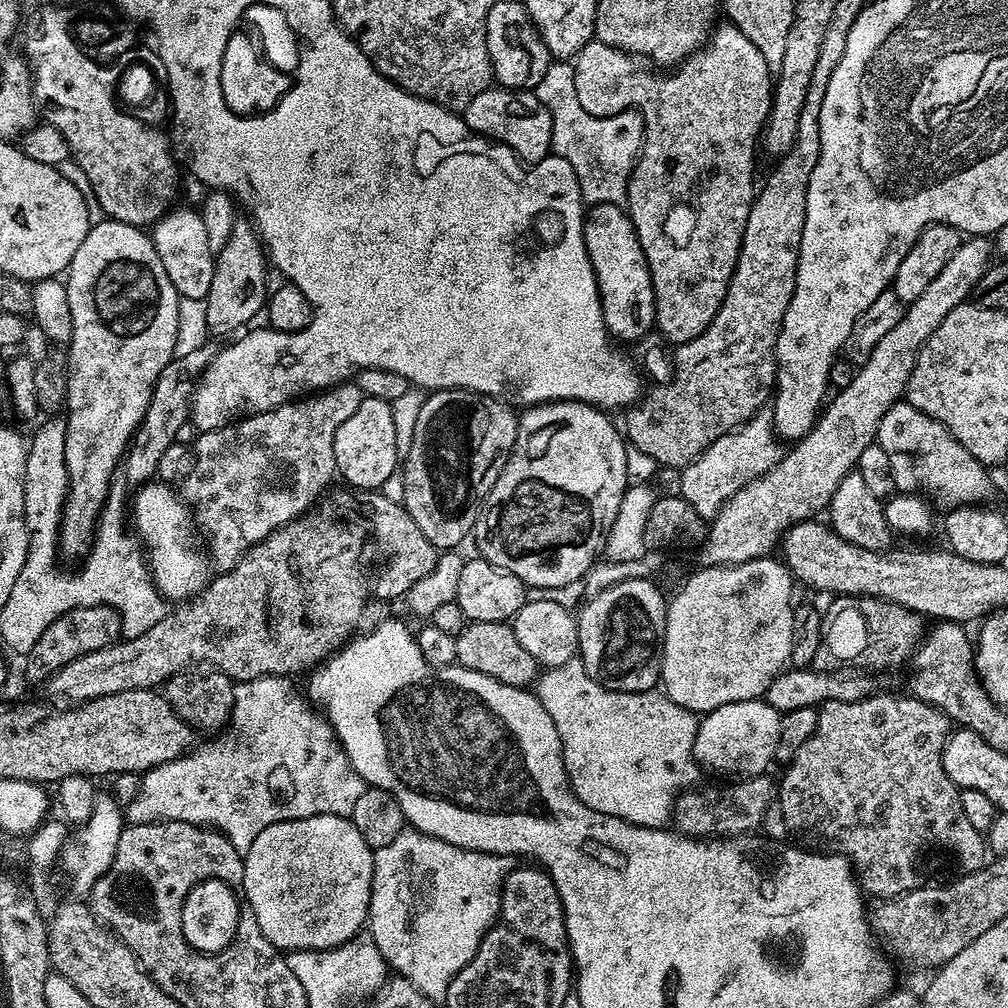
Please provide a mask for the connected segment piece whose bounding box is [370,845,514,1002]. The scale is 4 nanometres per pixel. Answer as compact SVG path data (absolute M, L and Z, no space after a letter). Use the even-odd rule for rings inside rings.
M444 848L444 860L436 864L436 872L444 872L444 876L436 876L440 880L440 900L436 900L436 908L428 912L428 916L416 916L416 924L412 928L404 928L404 932L412 932L412 936L404 936L400 928L396 928L396 936L392 932L380 932L380 924L404 924L408 916L388 916L388 920L376 920L376 930L370 939L378 946L382 958L393 973L409 980L423 996L429 996L434 1002L447 997L448 987L453 978L474 958L484 933L496 923L500 915L500 893L504 890L504 880L514 867L513 857L495 856L492 852L473 852L471 848Z

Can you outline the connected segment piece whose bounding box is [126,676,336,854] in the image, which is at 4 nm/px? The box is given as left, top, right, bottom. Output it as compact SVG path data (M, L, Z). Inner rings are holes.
M282 676L239 681L235 685L236 705L232 707L230 724L230 728L236 731L236 741L225 748L197 747L179 760L171 760L143 773L139 777L140 789L136 797L126 804L127 823L151 824L157 820L181 820L187 824L207 826L228 837L234 850L245 854L262 830L288 820L288 812L284 812L284 804L288 804L284 788L288 788L288 780L292 780L292 772L296 772L296 752L300 752L300 748L308 748L308 752L312 752L312 748L320 748L320 752L324 752L324 748L332 748L332 740L336 737L327 719L288 684L291 683Z

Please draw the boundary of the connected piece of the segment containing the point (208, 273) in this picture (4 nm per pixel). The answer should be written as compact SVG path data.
M169 211L151 225L150 235L156 248L158 258L162 258L162 266L166 270L166 278L174 286L181 298L198 298L207 300L210 286L216 273L216 257L210 250L210 238L206 238L206 226L202 226L199 211Z

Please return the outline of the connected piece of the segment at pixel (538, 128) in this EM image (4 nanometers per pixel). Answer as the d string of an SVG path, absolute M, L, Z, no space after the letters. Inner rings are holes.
M499 86L487 88L478 94L478 98L474 98L474 102L470 102L470 106L464 108L462 119L467 128L504 145L525 165L539 164L552 152L550 110L542 106L535 91Z

